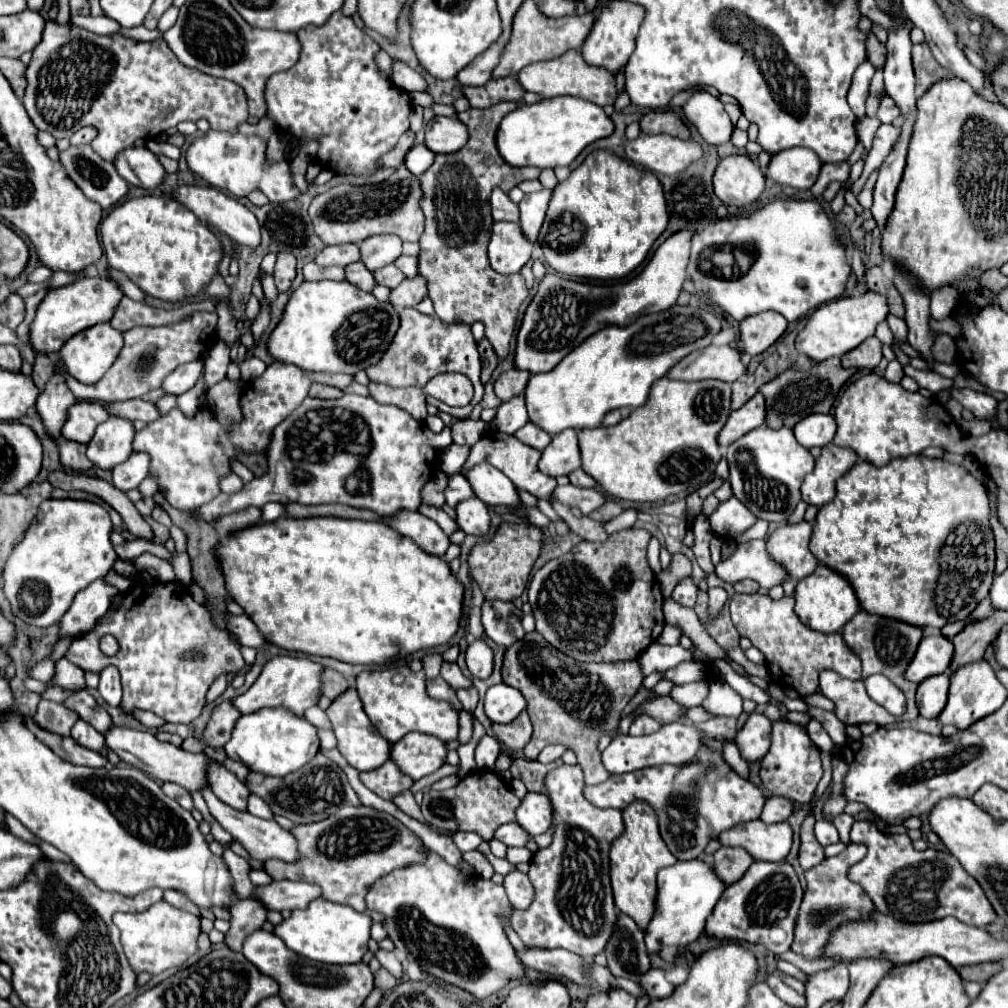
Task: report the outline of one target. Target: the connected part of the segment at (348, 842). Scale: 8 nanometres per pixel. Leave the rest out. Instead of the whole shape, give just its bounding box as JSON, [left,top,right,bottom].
[265,806,427,910]

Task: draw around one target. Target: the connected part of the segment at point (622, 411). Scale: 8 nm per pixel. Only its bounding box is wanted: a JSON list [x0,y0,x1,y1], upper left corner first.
[605,408,629,426]

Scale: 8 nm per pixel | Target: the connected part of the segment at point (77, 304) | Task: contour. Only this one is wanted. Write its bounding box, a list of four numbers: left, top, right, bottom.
[29,276,123,354]

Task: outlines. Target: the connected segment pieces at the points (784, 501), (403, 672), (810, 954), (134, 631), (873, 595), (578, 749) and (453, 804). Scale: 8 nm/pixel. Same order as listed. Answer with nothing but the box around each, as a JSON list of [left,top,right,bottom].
[[725,426,815,522],[357,666,457,744],[791,844,875,958],[65,582,245,722],[809,456,995,628],[501,632,643,784],[421,770,521,840]]

